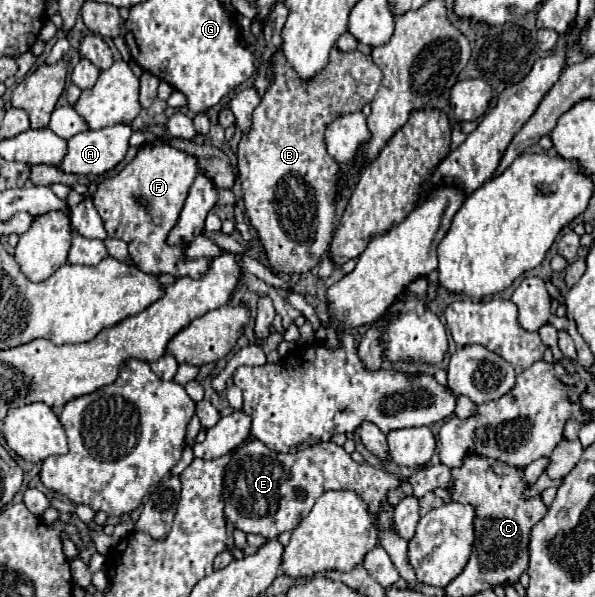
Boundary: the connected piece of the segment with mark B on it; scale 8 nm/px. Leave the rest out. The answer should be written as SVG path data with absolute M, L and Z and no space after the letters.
M338 47L330 51L330 63L322 69L322 73L310 81L298 79L296 71L288 65L282 51L274 55L272 67L274 83L254 111L250 133L244 135L238 145L238 175L244 193L246 217L258 231L260 243L266 249L272 269L280 273L308 273L314 265L320 263L320 257L328 249L334 233L334 189L340 165L326 151L326 125L342 113L362 111L362 107L376 95L376 89L382 81L382 71L368 55L362 55L360 51L344 53Z

